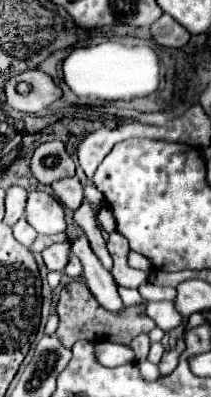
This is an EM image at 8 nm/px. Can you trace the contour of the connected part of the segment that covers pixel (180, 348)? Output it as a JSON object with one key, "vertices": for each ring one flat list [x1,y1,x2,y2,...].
{"vertices":[[184,334,183,336,177,341,177,345,175,349,170,351,166,351,161,361,158,364,159,370,161,375,168,375,170,374,178,365,180,354,184,351,185,342,184,342]]}

